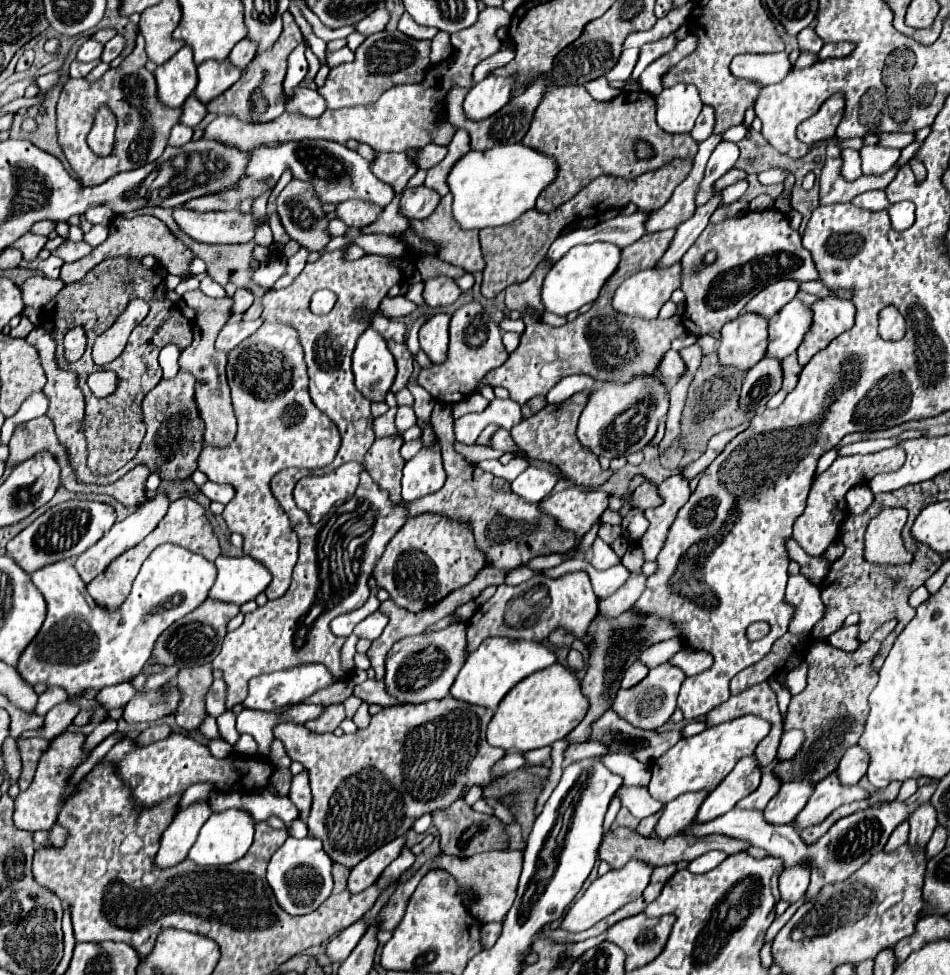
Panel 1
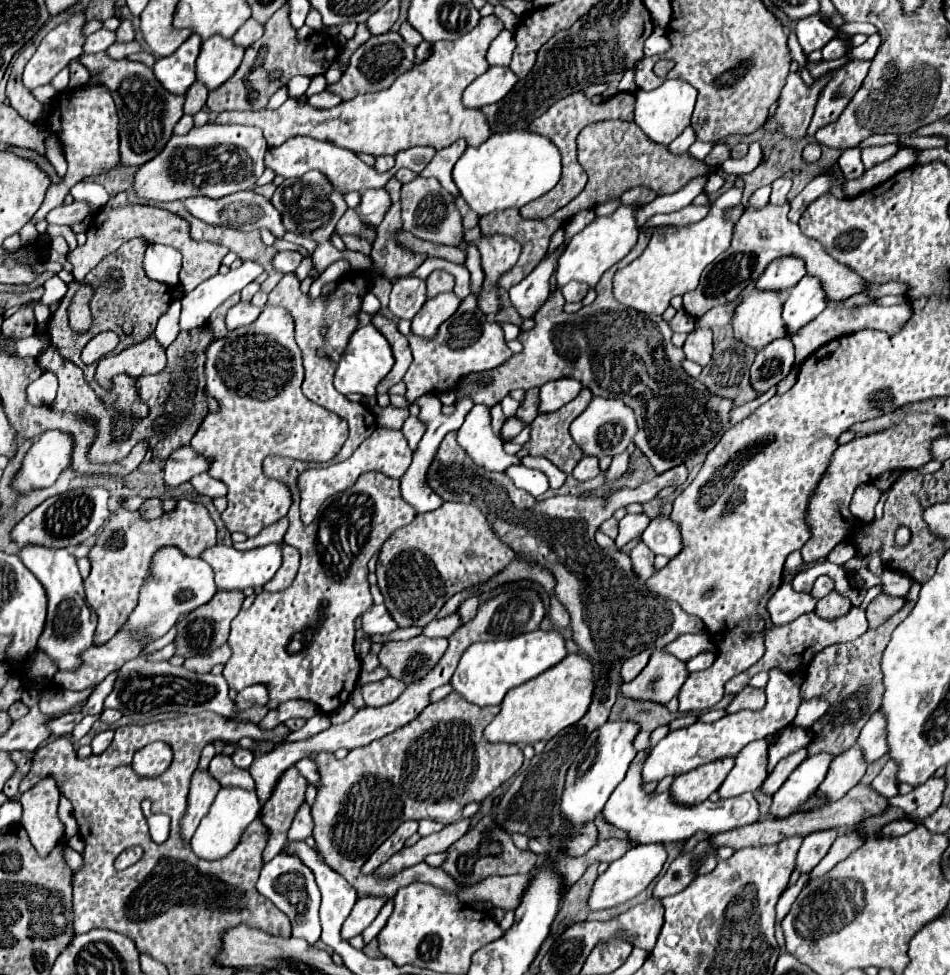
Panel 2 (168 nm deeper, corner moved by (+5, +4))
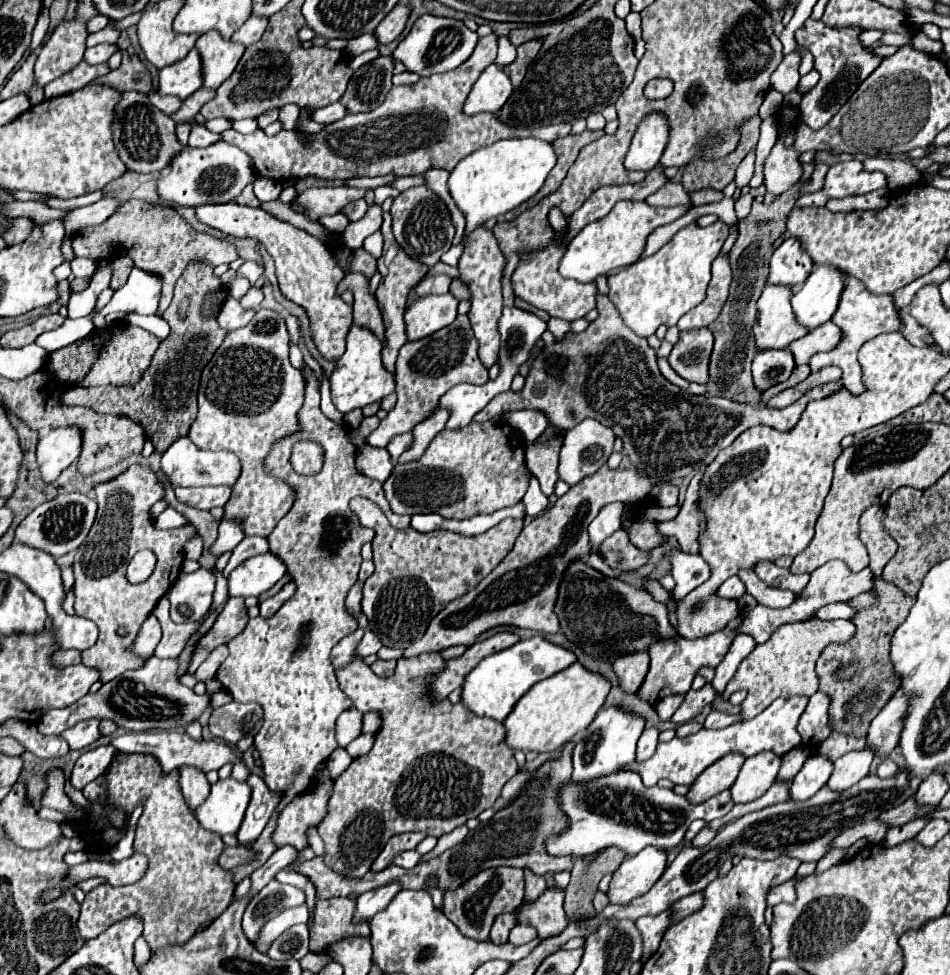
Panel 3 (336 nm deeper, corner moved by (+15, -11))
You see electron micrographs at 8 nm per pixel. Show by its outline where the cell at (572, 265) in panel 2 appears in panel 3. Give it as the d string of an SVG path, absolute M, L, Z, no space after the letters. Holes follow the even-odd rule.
M619 201L607 217L589 223L575 235L559 263L559 273L565 279L591 283L607 271L627 267L639 259L645 249L645 239L653 229L679 219L687 209L689 207L651 207L645 201Z

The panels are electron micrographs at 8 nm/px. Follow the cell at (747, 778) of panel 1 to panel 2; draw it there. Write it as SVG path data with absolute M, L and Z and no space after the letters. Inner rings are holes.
M755 740L735 756L735 768L719 788L721 798L739 796L743 792L755 792L767 778L767 740Z

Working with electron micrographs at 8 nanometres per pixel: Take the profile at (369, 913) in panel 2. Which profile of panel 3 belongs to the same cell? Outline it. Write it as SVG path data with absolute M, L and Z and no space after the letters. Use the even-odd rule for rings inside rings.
M389 883L385 887L379 887L379 889L373 889L373 891L359 895L355 899L353 923L367 923L369 919L373 919L373 915L383 911L391 903L391 899L397 895L399 889L401 889L399 883Z

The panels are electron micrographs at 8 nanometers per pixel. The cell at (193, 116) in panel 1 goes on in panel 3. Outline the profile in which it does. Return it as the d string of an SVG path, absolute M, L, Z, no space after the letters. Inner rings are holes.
M199 89L199 91L195 91L193 95L189 95L189 97L183 101L181 109L175 111L171 117L175 119L175 123L187 123L187 121L195 119L195 115L199 113L199 109L201 109L207 101L211 101L213 97L215 97L215 91Z

